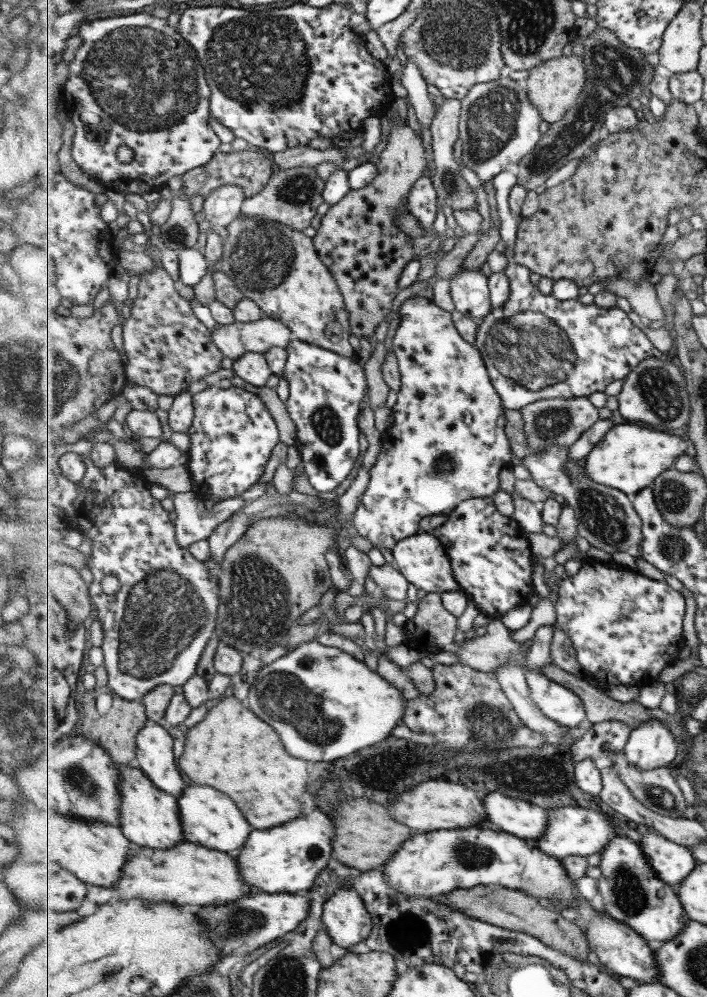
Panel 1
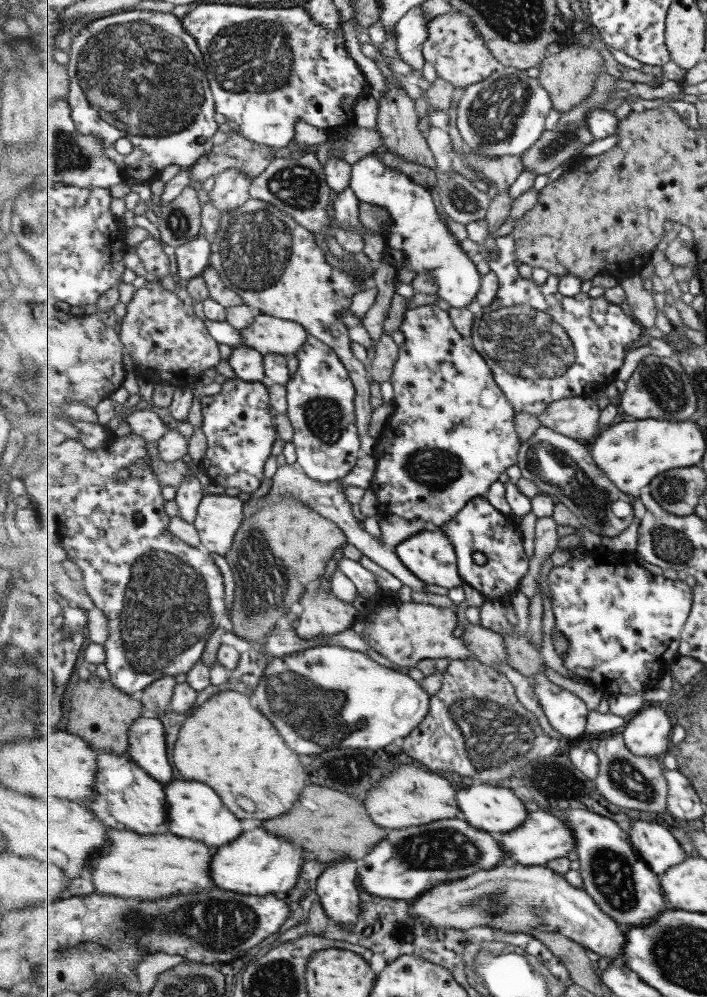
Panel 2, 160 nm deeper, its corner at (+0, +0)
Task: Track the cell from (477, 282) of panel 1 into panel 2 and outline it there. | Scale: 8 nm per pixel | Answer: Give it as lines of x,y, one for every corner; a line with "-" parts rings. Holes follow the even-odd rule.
375,153
352,164
351,187
361,201
382,206
390,213
392,224
384,239
387,247
406,255
402,268
415,273
433,273
439,285
438,295
451,307
465,308
476,301
483,280
476,258
471,259
463,252
459,241
441,220
431,190
415,184
407,174
385,166

